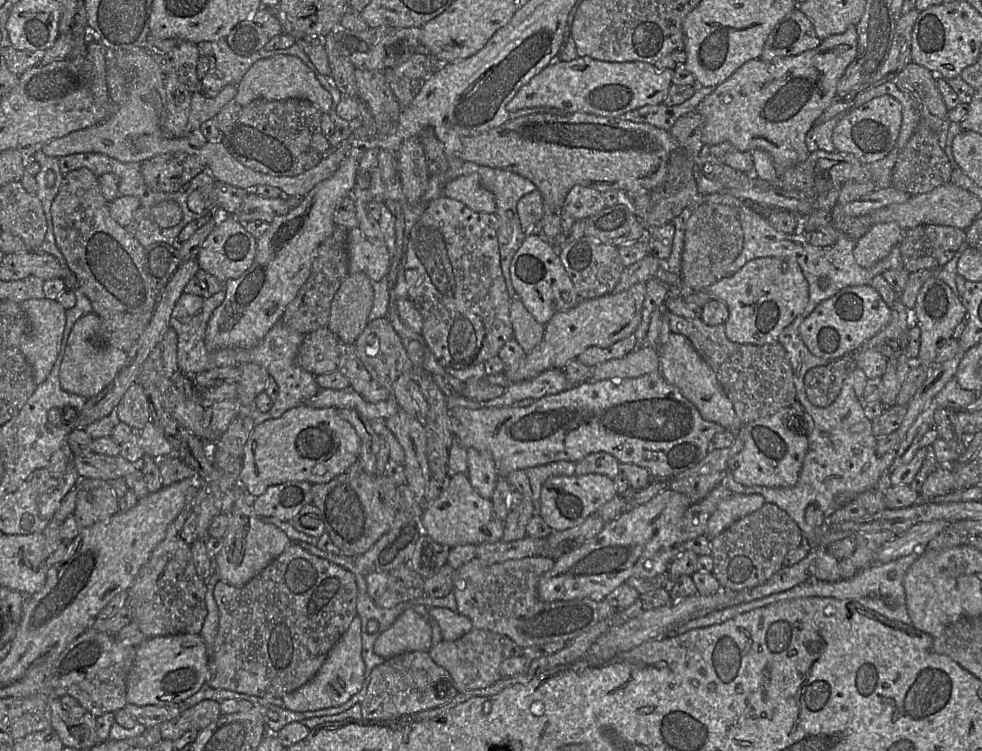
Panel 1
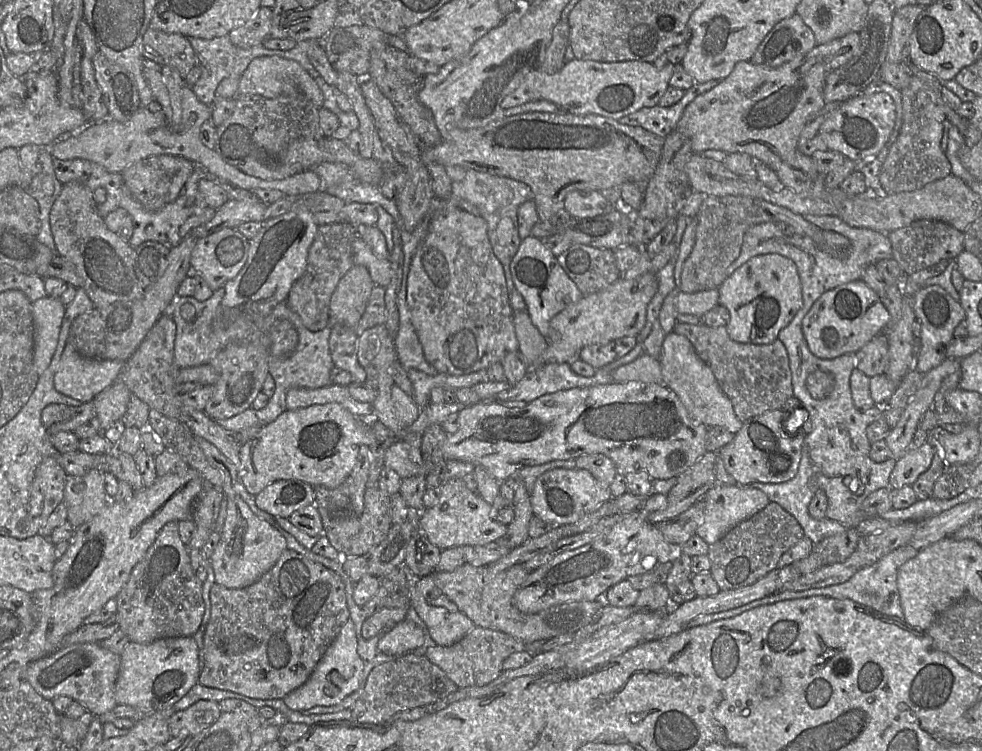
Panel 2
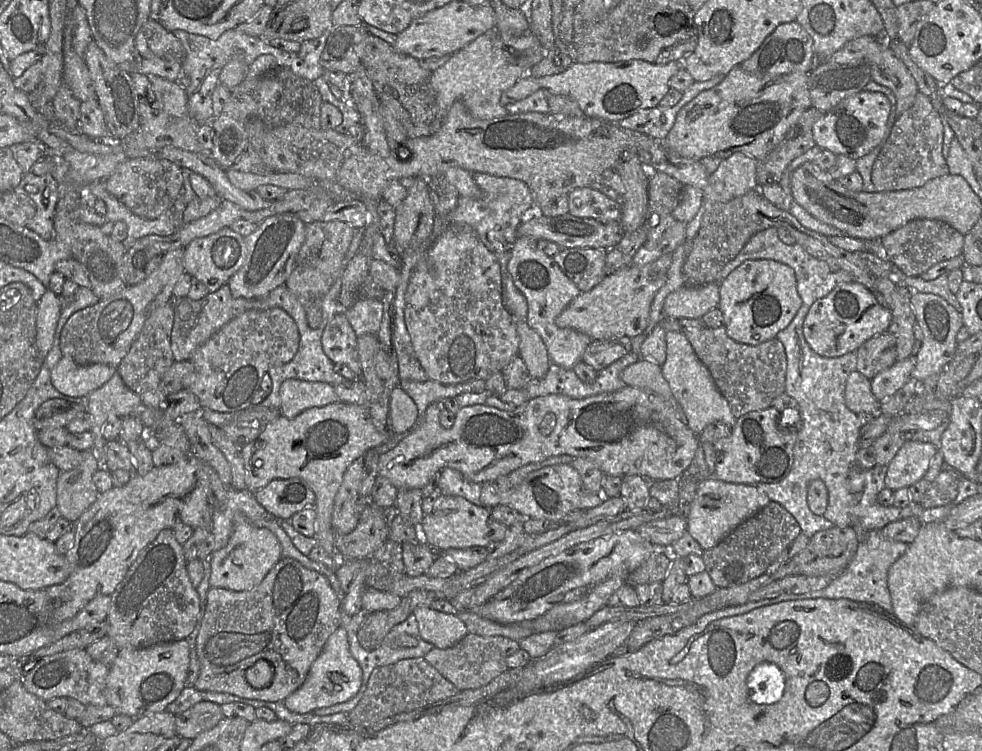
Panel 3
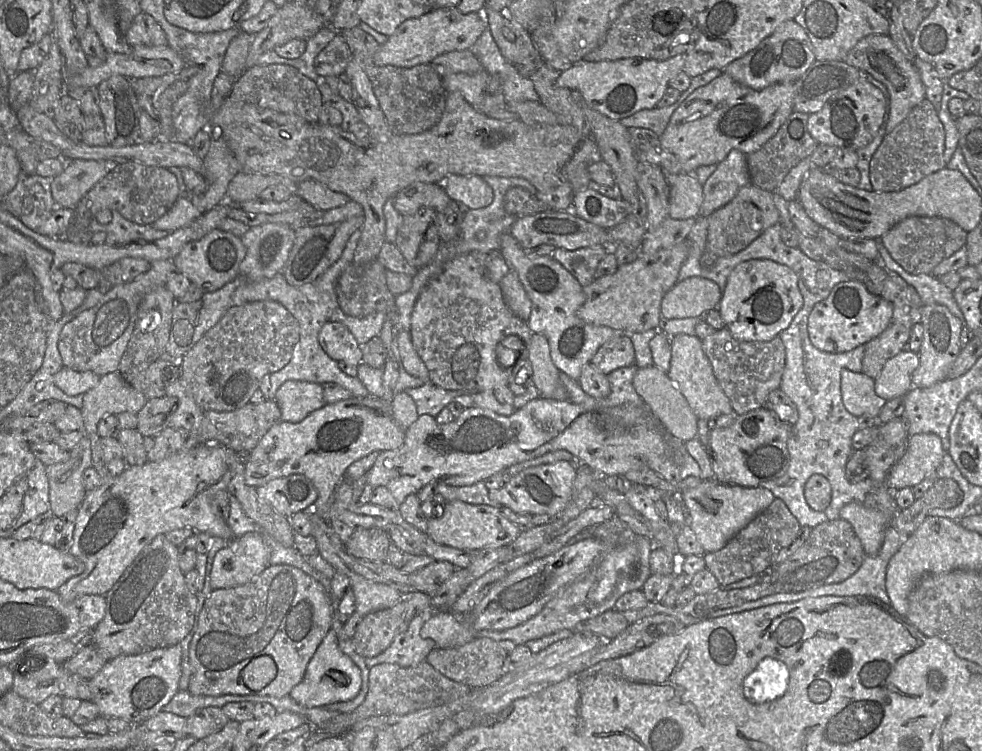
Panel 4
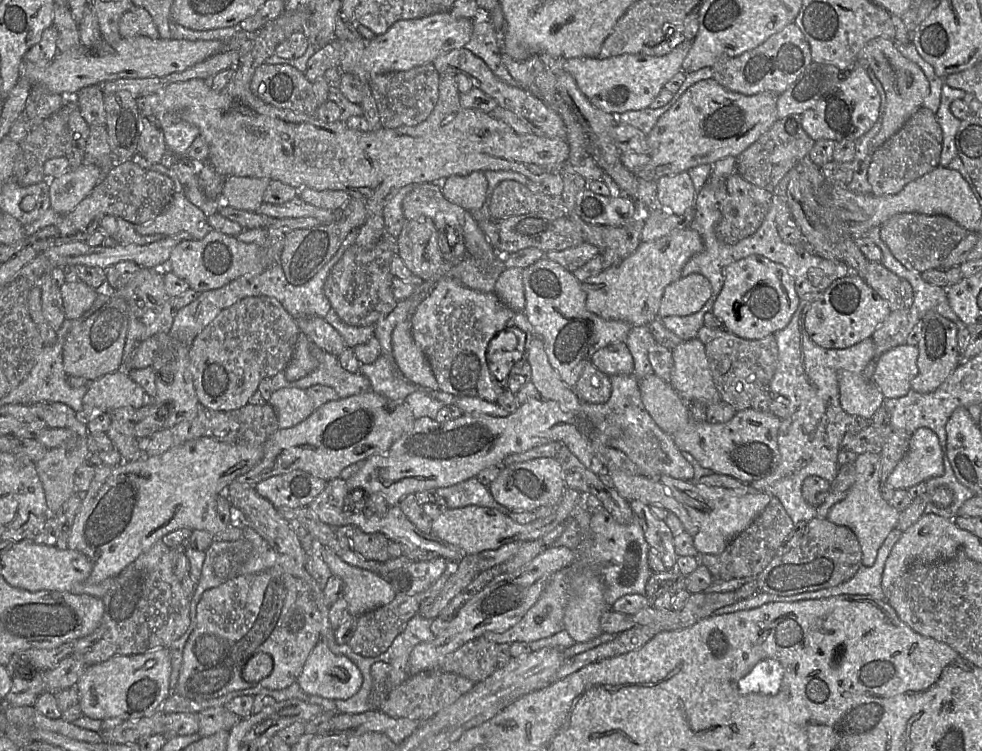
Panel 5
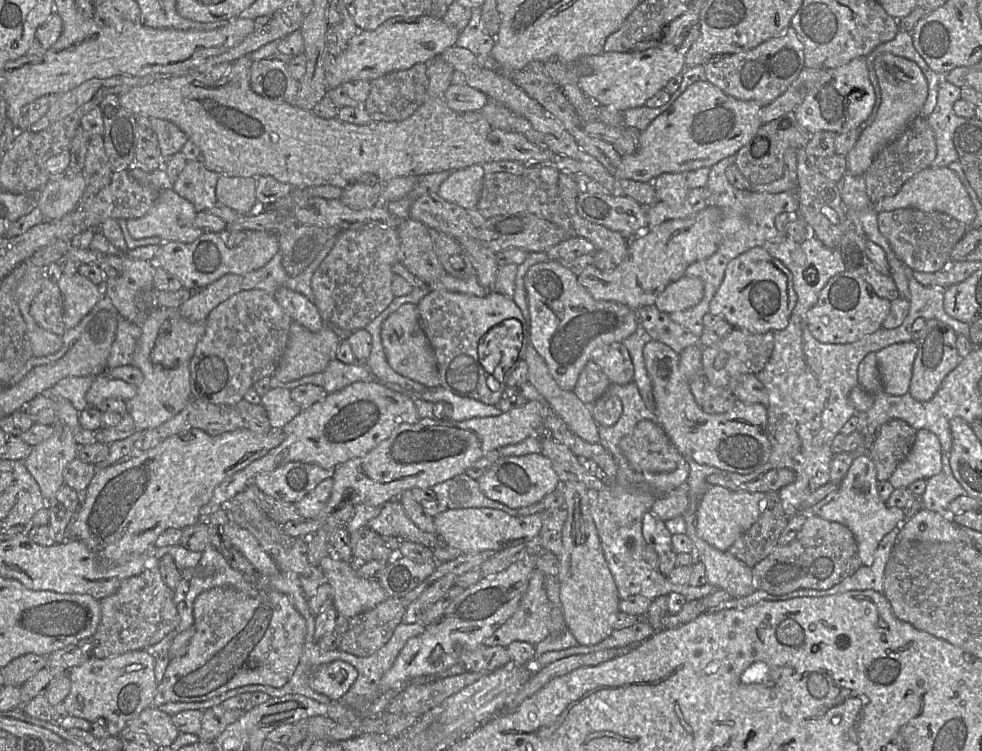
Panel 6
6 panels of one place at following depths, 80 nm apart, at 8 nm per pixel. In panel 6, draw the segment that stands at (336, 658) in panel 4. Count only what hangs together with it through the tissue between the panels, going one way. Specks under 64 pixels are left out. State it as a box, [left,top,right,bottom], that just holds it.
[309,660,357,701]

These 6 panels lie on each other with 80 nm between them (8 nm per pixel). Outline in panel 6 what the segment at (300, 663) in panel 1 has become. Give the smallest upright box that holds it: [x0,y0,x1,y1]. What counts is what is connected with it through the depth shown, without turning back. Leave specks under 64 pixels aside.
[150,587,306,708]

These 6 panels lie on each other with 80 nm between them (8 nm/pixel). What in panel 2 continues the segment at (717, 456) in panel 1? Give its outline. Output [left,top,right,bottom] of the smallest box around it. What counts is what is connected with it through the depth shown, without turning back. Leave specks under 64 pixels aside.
[647,451,718,524]

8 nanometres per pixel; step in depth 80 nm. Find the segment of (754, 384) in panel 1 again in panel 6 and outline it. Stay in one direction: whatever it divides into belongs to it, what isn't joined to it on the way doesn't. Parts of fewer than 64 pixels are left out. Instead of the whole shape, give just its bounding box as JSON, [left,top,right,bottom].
[703,329,774,389]

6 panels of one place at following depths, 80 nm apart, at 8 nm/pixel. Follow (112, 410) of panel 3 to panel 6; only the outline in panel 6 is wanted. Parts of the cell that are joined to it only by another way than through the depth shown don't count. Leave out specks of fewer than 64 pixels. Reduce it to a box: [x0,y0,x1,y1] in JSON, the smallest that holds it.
[85,373,136,407]

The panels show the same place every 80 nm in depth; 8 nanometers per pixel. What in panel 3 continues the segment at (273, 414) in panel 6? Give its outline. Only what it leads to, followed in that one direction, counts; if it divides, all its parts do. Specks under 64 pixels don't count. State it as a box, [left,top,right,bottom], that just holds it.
[279,379,340,419]

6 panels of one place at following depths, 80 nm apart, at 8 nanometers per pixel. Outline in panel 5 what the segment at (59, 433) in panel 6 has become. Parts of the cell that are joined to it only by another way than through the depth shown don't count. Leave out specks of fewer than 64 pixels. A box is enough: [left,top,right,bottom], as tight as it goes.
[35,416,90,515]

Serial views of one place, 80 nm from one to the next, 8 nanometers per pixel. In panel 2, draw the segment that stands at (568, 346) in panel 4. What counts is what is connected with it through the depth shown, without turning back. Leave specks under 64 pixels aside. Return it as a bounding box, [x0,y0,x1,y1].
[510,235,583,342]

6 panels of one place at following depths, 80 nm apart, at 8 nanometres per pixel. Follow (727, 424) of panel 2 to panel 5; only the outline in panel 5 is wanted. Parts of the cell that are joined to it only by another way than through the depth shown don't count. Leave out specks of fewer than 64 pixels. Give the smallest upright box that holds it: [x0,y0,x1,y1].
[670,337,722,406]

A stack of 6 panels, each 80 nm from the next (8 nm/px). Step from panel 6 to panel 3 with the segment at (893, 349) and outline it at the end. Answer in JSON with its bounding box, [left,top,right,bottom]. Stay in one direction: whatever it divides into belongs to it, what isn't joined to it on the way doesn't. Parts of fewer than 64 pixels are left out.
[871,357,916,402]

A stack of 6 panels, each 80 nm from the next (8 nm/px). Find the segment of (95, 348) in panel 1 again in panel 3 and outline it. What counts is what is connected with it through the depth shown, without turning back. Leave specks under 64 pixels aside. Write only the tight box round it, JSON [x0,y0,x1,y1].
[51,356,117,398]

